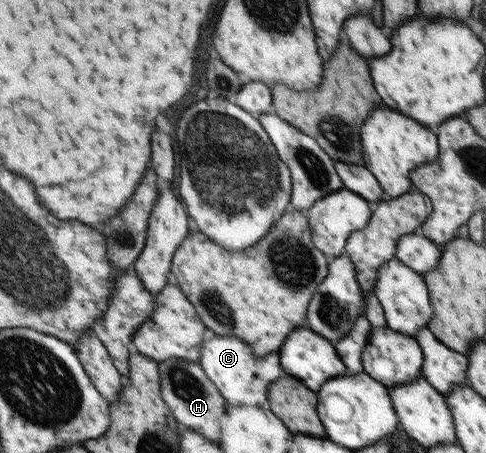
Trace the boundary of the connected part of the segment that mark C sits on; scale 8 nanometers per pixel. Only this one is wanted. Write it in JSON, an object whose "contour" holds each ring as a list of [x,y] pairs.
{"contour":[[[213,334],[206,338],[202,345],[202,357],[198,362],[227,403],[233,406],[267,406],[267,393],[271,383],[287,375],[283,370],[281,357],[276,352],[257,356],[250,344],[244,343],[238,336],[226,334]]]}

